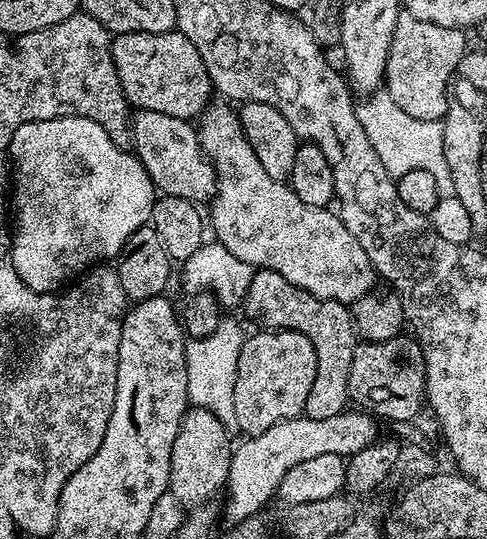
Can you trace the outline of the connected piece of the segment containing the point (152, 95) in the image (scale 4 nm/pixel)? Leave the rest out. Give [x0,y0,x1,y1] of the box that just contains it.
[110,32,212,121]

